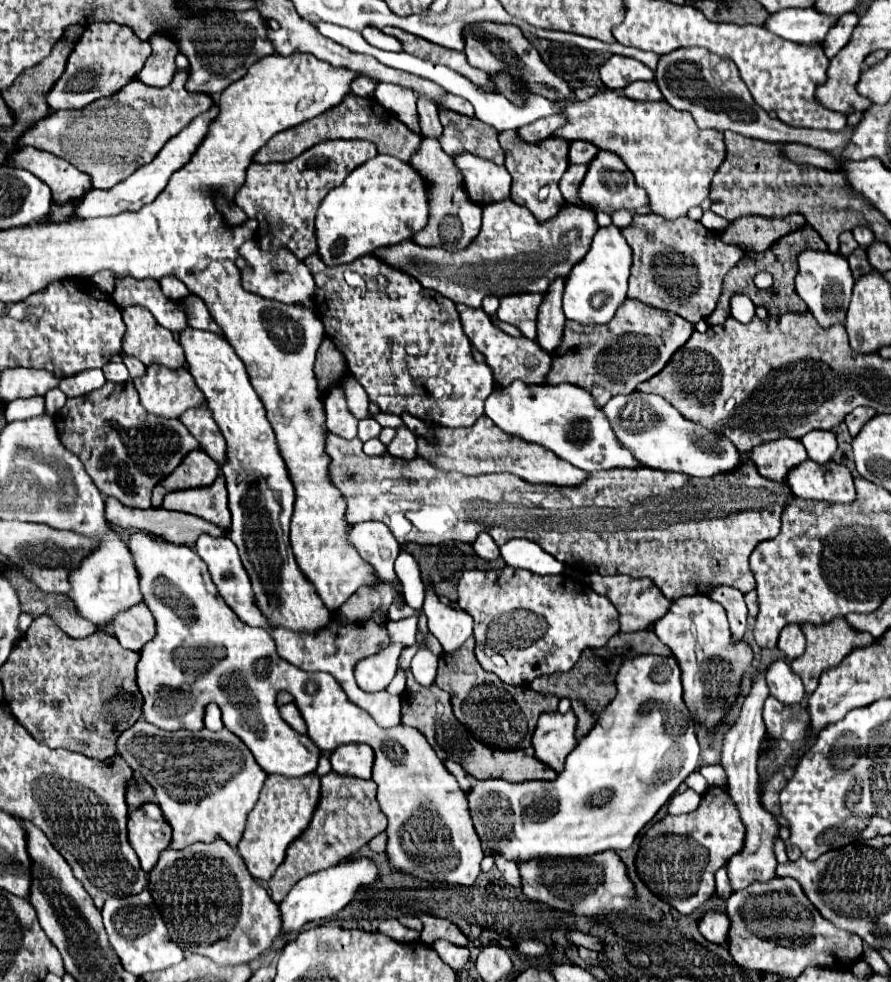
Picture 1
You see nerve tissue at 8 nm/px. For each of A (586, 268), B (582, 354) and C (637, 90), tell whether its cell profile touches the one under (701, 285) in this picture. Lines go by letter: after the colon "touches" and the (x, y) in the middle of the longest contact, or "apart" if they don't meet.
A: touches (631, 260)
B: touches (662, 309)
C: apart

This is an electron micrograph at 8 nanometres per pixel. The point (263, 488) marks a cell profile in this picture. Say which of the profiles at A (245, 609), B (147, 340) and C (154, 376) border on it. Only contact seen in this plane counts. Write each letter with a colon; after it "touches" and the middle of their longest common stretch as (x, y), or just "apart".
A: touches (250, 582)
B: touches (181, 348)
C: touches (196, 384)

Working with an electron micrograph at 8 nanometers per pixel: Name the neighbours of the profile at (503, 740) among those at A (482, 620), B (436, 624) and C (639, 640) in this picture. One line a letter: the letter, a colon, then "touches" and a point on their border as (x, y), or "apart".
A: touches (492, 671)
B: touches (459, 647)
C: touches (543, 692)

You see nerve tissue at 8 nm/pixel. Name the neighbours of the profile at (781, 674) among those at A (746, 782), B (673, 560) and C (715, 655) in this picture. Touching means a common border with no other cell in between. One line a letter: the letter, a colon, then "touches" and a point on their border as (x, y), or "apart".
A: touches (766, 683)
B: apart
C: apart

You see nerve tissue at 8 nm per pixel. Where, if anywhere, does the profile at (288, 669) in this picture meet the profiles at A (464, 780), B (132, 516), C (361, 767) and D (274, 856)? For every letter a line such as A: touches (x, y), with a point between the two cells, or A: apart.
A: touches (453, 776)
B: touches (164, 538)
C: touches (364, 743)
D: touches (291, 776)

